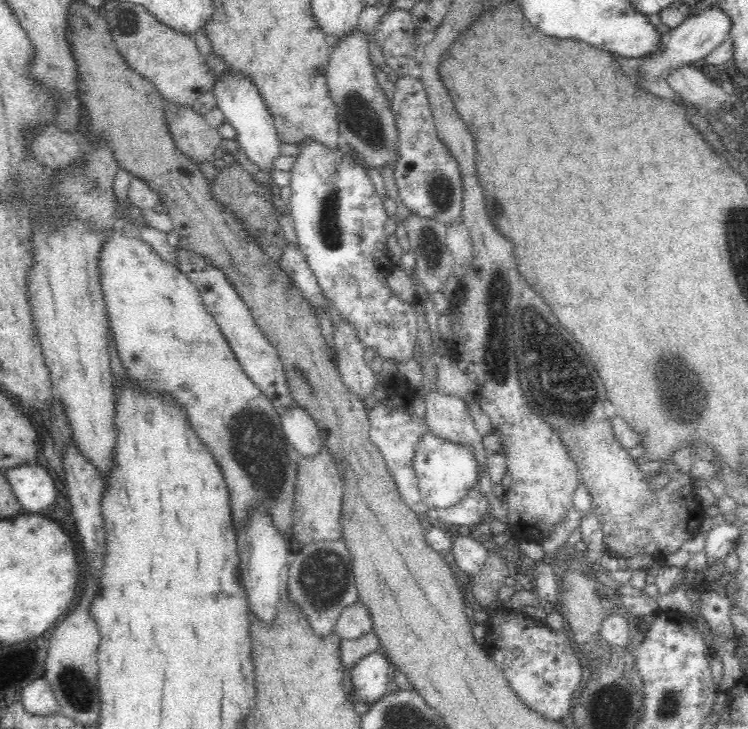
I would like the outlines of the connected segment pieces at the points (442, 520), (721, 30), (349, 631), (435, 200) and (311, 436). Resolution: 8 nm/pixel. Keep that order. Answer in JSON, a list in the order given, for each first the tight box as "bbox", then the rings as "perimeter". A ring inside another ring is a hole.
[{"bbox":[428,487,489,529],"perimeter":[[[478,487],[468,491],[468,495],[458,504],[448,509],[430,509],[428,519],[436,525],[447,527],[452,524],[460,525],[461,529],[482,522],[482,516],[489,507],[488,498]]]},{"bbox":[637,5,732,88],"perimeter":[[[718,5],[698,10],[685,22],[682,22],[682,25],[672,28],[669,32],[662,35],[660,50],[656,50],[656,54],[640,58],[642,68],[640,68],[637,77],[640,80],[640,84],[644,84],[645,88],[645,84],[652,79],[667,80],[667,74],[680,65],[697,65],[713,50],[716,50],[716,47],[727,40],[730,28],[732,28],[730,16],[723,12]]]},{"bbox":[334,602,372,641],"perimeter":[[[360,602],[344,607],[334,630],[339,634],[342,641],[360,639],[364,634],[372,631],[372,617],[370,617],[368,607]]]},{"bbox":[391,74,463,226],"perimeter":[[[418,74],[400,76],[394,83],[391,109],[398,131],[400,159],[393,172],[398,194],[412,213],[436,218],[446,226],[462,221],[463,186],[458,163],[437,135],[433,112],[423,82]]]},{"bbox":[281,403,327,456],"perimeter":[[[295,403],[286,413],[281,415],[284,437],[298,451],[300,456],[316,454],[325,446],[327,436],[318,428],[306,409]]]}]

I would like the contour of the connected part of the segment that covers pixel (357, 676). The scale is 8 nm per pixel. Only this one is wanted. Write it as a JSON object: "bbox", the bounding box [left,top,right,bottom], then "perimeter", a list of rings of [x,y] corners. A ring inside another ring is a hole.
{"bbox":[348,650,390,710],"perimeter":[[[379,650],[358,659],[349,668],[353,694],[348,699],[354,703],[354,708],[361,710],[362,704],[372,704],[385,694],[390,663]]]}

